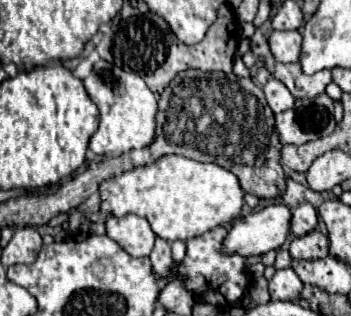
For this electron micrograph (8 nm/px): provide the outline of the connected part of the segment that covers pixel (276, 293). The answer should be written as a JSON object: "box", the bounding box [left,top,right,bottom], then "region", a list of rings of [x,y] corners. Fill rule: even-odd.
{"box":[270,268,302,300],"region":[[[292,268],[276,270],[276,274],[270,280],[270,296],[272,300],[296,300],[302,290],[300,278],[294,274]]]}

